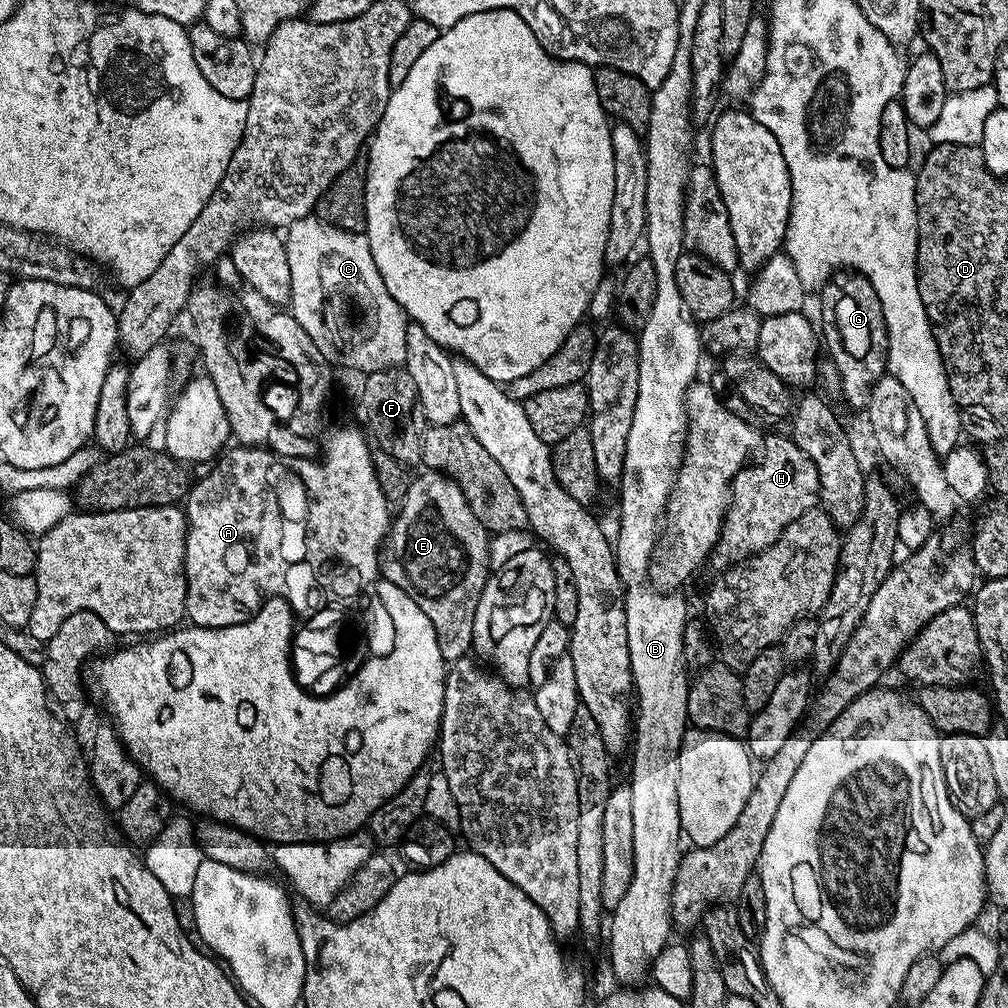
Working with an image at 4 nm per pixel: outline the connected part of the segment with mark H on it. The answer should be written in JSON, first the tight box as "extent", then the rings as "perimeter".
{"extent":[710,435,819,570],"perimeter":[[[765,435],[754,459],[732,480],[728,513],[724,515],[724,525],[720,528],[710,564],[716,570],[723,570],[766,550],[784,533],[786,526],[794,522],[794,518],[802,518],[806,510],[819,504],[819,476],[814,462],[792,441],[791,435]]]}

